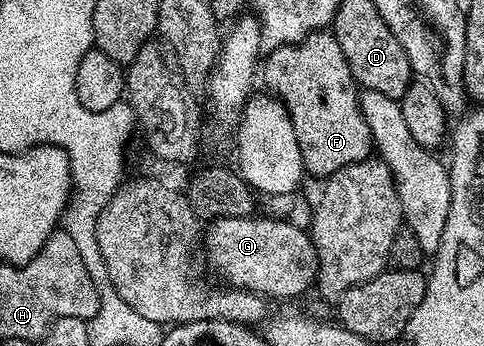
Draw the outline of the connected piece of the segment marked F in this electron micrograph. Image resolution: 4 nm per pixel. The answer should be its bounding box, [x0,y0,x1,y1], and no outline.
[263,31,374,178]

